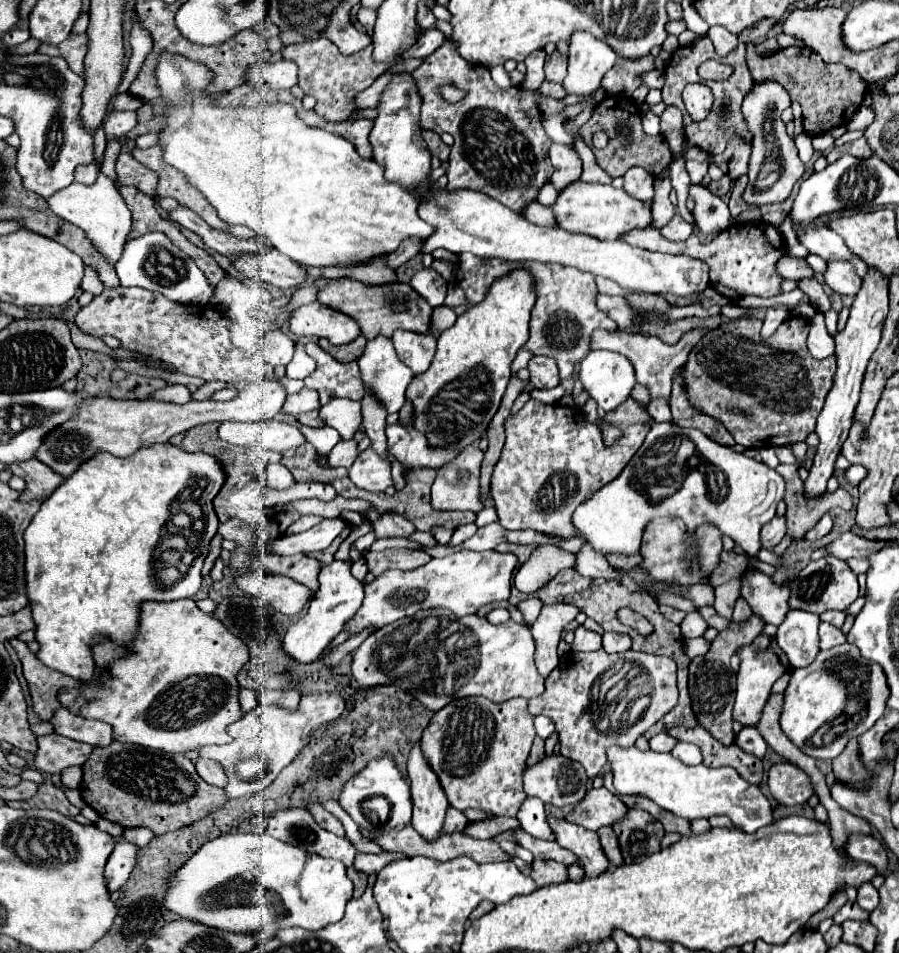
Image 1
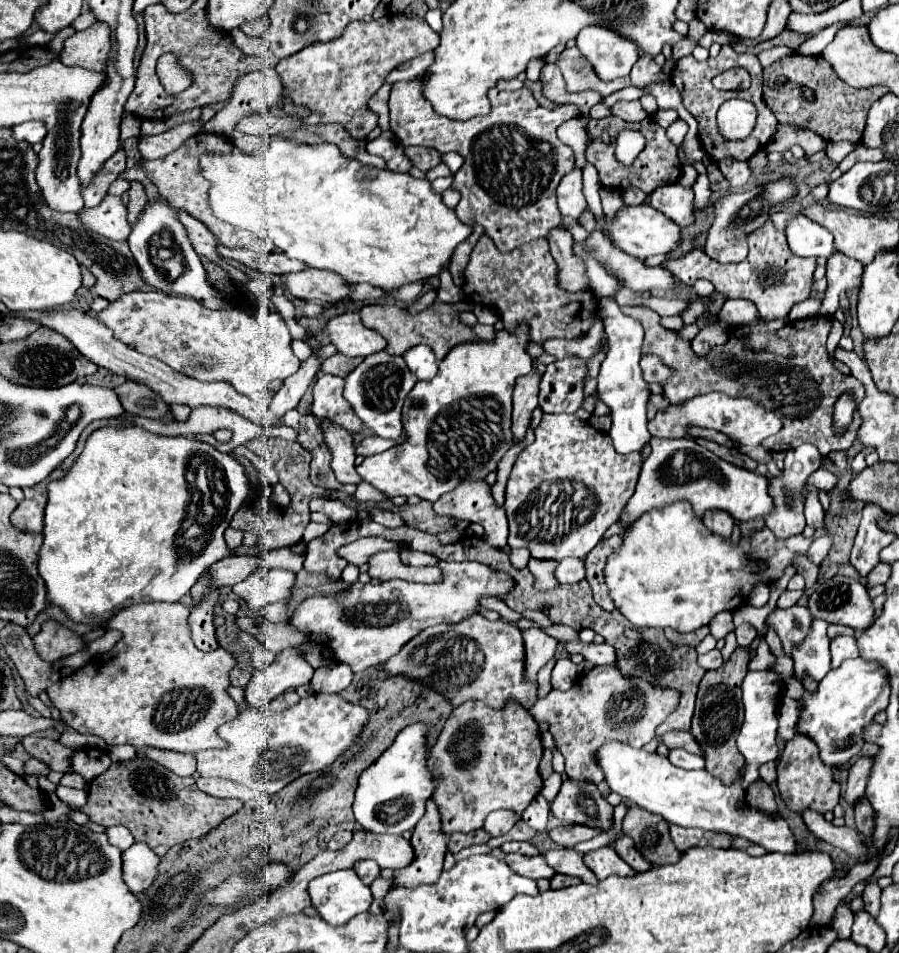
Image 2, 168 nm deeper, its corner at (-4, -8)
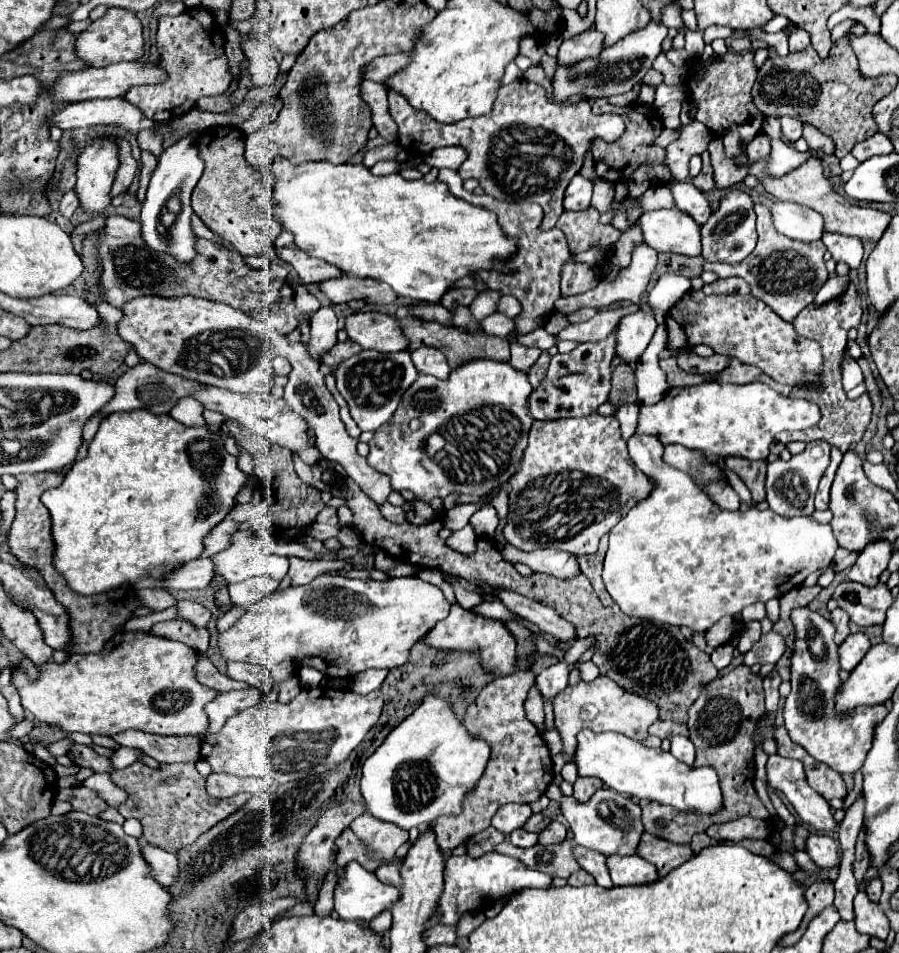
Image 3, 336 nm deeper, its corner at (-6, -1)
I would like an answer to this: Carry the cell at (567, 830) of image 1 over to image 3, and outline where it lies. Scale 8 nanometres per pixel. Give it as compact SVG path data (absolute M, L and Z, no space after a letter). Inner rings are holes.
M607 856L607 866L615 886L651 884L659 878L657 868L641 856Z

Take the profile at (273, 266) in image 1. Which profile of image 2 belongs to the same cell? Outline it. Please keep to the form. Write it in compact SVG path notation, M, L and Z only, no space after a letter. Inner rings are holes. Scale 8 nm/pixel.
M305 269L297 273L289 273L281 277L287 293L303 301L319 301L319 303L337 303L345 295L349 295L347 281L325 269Z

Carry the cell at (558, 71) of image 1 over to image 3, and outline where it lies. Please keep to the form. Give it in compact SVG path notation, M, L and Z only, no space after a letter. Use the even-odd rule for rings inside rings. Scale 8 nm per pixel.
M587 30L579 36L573 36L569 40L563 40L561 48L559 48L559 64L565 66L565 64L575 64L583 58L589 58L589 56L599 56L599 52L603 50L603 36L599 36L599 30Z

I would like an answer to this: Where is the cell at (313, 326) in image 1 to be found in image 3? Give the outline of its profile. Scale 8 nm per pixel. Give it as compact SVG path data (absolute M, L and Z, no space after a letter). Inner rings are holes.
M357 312L347 316L345 326L349 338L365 350L377 352L403 352L409 350L407 336L393 316L381 312Z

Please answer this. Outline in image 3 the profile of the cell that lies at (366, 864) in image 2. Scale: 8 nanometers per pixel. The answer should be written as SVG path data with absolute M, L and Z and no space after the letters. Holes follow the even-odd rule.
M385 864L385 866L381 866L375 874L377 874L377 878L383 880L385 884L393 884L393 886L399 886L399 884L401 884L401 874L399 874L397 864Z

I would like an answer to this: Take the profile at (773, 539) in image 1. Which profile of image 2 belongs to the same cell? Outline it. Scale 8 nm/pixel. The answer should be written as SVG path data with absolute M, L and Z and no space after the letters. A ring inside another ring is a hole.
M803 443L785 455L783 475L769 477L769 493L775 499L775 511L773 511L773 515L765 517L765 527L769 527L773 531L773 535L777 535L779 539L787 539L789 535L799 535L805 529L805 517L803 517L803 501L805 499L801 497L801 489L805 487L805 479L815 469L819 469L819 465L821 465L819 449L813 447L811 443Z

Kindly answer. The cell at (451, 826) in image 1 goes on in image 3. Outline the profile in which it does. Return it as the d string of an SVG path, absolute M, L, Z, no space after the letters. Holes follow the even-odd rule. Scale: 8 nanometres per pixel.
M493 826L479 832L479 836L473 836L469 842L467 842L467 854L471 854L473 858L475 856L485 856L487 852L493 852L497 844L501 844L505 840L505 834L495 830Z

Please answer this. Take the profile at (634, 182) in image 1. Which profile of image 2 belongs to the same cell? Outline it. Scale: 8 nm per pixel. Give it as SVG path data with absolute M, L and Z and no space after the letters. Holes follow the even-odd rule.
M673 183L665 187L657 187L657 191L651 191L649 205L653 205L657 211L673 219L679 227L687 227L693 223L693 191Z

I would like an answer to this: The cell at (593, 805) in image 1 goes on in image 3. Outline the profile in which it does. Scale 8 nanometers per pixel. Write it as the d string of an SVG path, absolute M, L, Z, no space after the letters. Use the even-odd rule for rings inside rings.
M553 820L553 822L539 834L539 842L537 842L537 844L543 844L543 846L547 846L547 844L559 844L561 840L565 840L565 836L567 836L565 826L563 826L561 822Z

